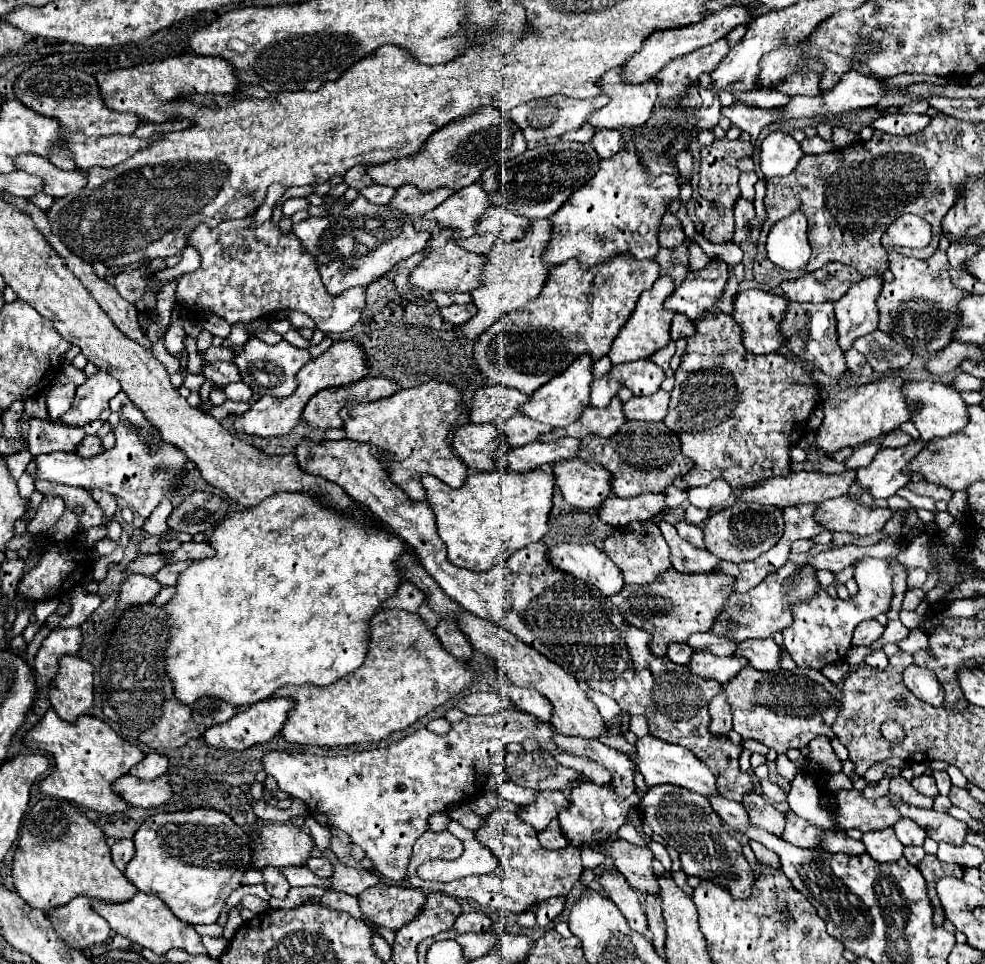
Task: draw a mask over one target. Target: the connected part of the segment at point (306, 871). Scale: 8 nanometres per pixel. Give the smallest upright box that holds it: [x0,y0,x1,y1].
[282,865,330,890]

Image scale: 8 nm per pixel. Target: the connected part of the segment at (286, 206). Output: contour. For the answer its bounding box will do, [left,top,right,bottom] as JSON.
[281,199,309,219]

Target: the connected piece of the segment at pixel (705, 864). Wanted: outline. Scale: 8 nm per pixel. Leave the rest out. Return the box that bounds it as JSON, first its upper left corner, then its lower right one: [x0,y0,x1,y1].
[639,785,755,899]

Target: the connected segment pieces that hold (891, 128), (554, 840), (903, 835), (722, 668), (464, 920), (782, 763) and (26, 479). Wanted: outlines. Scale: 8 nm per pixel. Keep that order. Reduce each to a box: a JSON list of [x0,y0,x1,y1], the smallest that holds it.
[[869,115,931,135],[537,821,569,849],[895,819,925,845],[687,651,745,685],[453,913,491,933],[777,755,797,783],[17,473,35,497]]

